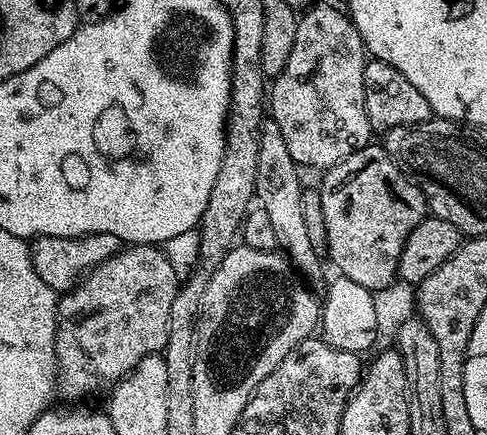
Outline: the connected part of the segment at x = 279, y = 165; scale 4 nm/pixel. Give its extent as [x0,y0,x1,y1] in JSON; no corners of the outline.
[255,119,323,282]

